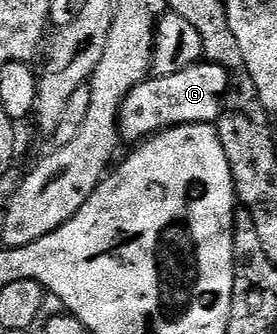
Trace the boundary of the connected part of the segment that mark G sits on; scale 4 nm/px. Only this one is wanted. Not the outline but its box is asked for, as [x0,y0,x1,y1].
[119,60,231,144]

